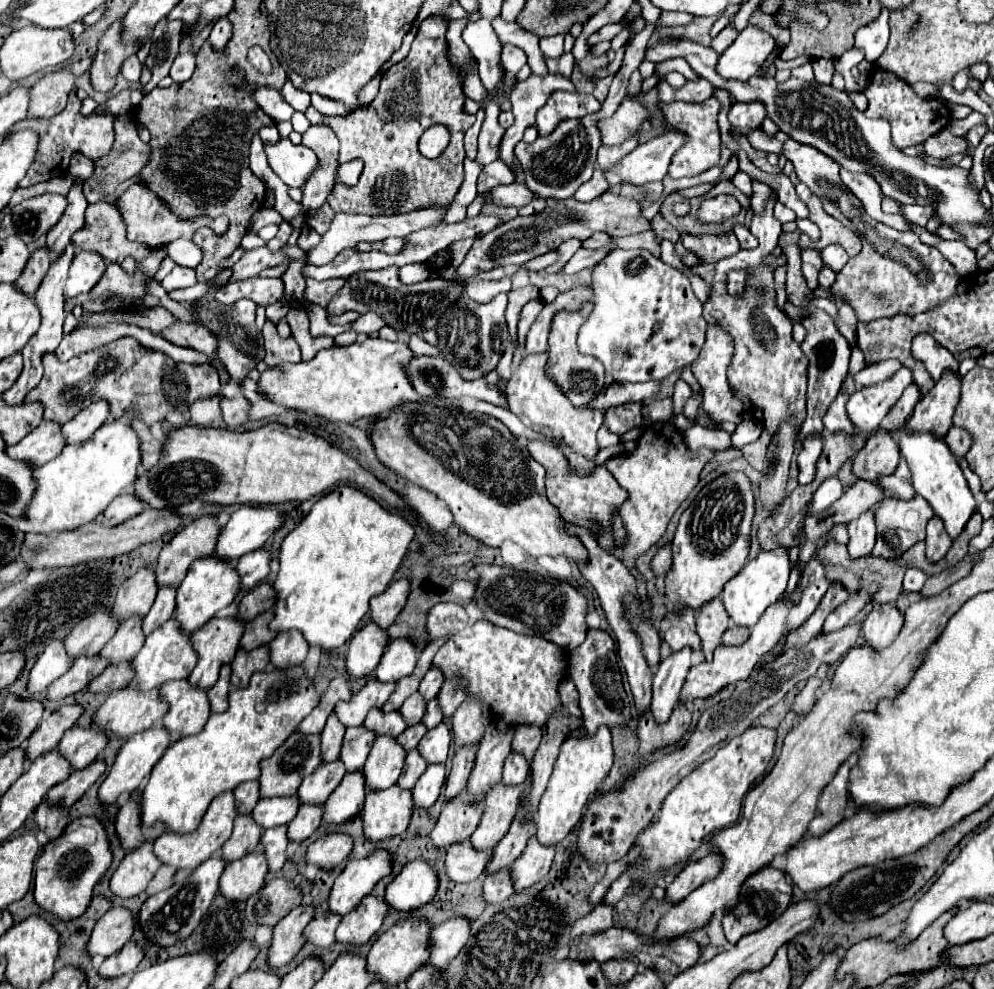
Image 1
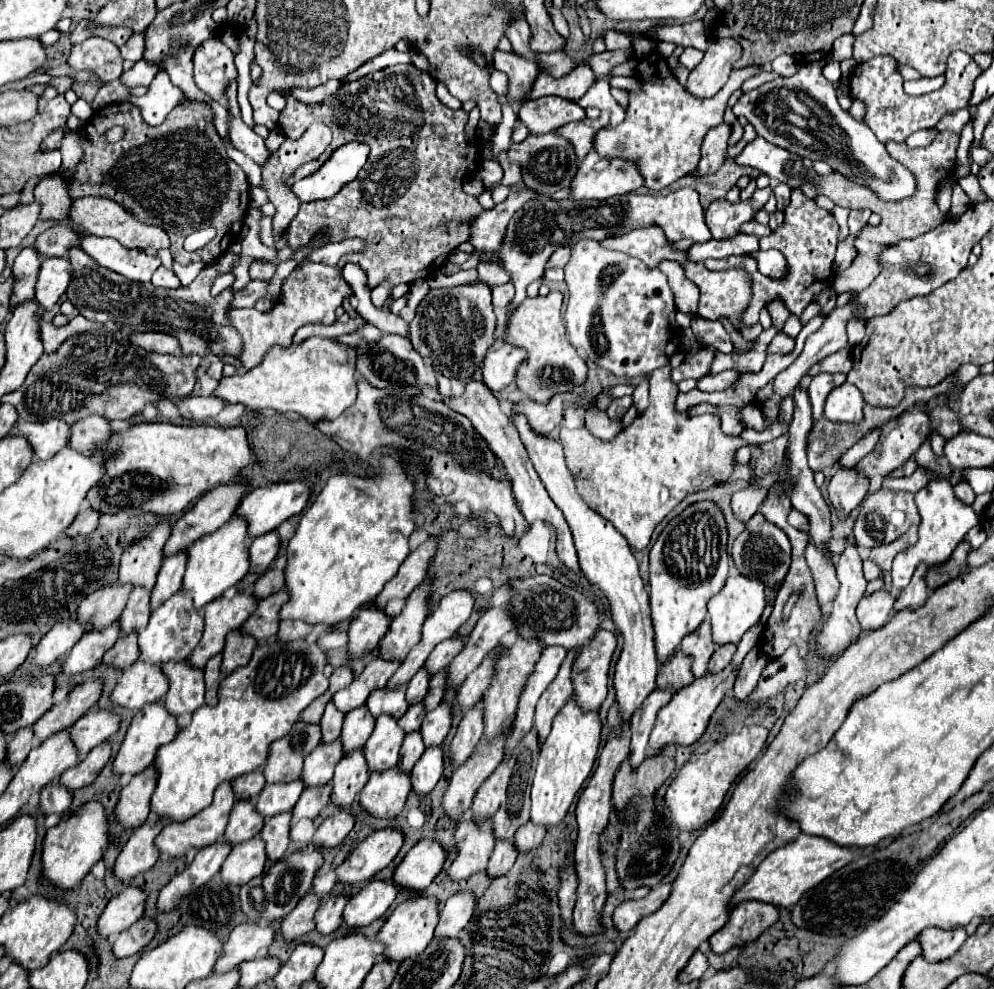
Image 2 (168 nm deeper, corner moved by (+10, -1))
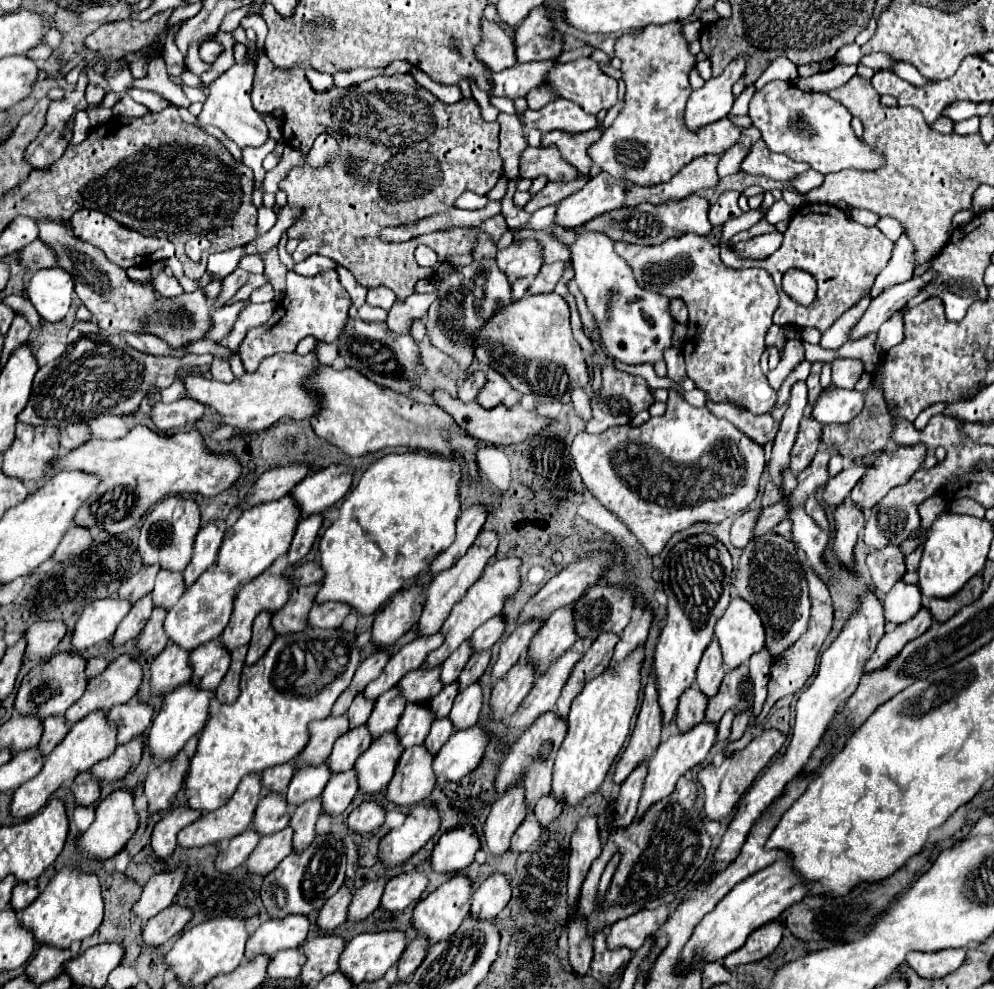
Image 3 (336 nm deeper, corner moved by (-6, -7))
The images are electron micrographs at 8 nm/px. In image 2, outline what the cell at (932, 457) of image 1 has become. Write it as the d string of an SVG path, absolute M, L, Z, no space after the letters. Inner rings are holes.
M930 478L930 482L916 492L916 506L918 506L918 512L920 512L920 518L922 518L922 524L918 528L918 542L900 552L896 558L894 558L894 564L892 564L892 590L898 594L902 588L908 586L912 574L914 574L914 568L924 562L928 566L934 566L934 564L942 564L950 558L952 550L956 548L958 542L962 542L962 538L966 536L966 532L978 524L978 518L972 510L972 506L964 506L956 494L954 494L954 488L948 480L944 478Z

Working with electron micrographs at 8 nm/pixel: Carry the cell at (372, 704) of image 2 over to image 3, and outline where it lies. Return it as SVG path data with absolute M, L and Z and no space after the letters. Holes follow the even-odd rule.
M420 666L416 672L408 672L408 676L404 676L398 682L398 688L400 694L406 698L406 702L418 704L418 702L432 700L432 696L436 696L436 692L442 690L440 666L436 668Z

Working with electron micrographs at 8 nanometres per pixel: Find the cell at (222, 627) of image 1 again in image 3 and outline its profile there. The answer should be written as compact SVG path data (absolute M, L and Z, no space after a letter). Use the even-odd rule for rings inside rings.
M264 570L260 576L256 576L256 578L250 580L246 586L242 586L240 592L238 592L238 596L236 596L236 602L234 602L232 618L230 618L226 630L224 630L222 636L220 636L220 640L224 642L224 646L226 646L228 650L234 650L234 648L238 648L238 646L248 644L248 642L250 642L250 632L252 632L252 622L254 622L254 618L256 618L260 612L264 612L264 610L278 612L278 610L286 604L288 596L290 596L290 590L292 590L290 580L288 580L286 576L282 576L282 574L280 574L280 576L274 576L274 574L270 574L270 570Z

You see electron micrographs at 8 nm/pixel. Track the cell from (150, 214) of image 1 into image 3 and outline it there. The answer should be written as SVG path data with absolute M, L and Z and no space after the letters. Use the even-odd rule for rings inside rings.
M82 208L82 210L74 212L74 216L72 216L72 232L74 232L76 238L102 248L106 258L112 264L116 264L116 266L120 266L124 270L128 270L130 266L154 264L154 262L160 262L160 260L166 260L166 258L174 256L174 244L168 242L166 238L146 238L136 230L124 228L122 224L118 224L116 220L112 220L110 216L98 212L98 210Z

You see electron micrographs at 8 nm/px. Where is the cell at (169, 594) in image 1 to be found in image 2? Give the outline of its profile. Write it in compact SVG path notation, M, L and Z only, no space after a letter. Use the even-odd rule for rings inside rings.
M186 552L176 554L172 558L164 558L162 568L158 572L156 586L154 586L152 596L150 596L152 610L162 606L172 594L176 594L180 590L180 580L184 576L184 562L186 562Z

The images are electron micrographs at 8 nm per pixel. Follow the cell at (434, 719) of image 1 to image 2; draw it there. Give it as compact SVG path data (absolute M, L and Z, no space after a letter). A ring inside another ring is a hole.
M444 670L440 674L436 674L432 680L430 680L430 686L428 686L428 694L424 698L424 710L426 714L432 712L432 708L436 708L440 702L442 702L442 696L444 696Z

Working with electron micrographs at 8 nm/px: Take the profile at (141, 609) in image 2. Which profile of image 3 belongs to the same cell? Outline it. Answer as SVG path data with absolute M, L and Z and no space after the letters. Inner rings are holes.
M162 568L156 576L156 586L154 586L154 606L164 606L170 610L178 598L184 594L186 584L184 584L184 574L182 572L168 572Z

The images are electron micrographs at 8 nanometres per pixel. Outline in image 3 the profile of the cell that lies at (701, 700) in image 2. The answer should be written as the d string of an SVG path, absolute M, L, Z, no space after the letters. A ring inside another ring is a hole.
M700 722L690 732L676 734L676 736L670 736L666 742L660 742L656 754L648 762L648 776L644 780L644 792L640 796L636 820L640 820L644 816L644 812L648 812L648 808L652 804L660 802L664 796L670 796L674 792L674 788L676 788L678 778L684 776L688 770L696 768L698 764L702 764L706 760L710 748L714 746L714 742L716 742L716 724L710 724L710 722Z

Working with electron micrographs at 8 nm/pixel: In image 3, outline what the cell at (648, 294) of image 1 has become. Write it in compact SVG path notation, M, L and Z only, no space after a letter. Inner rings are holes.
M578 230L576 232L576 240L570 244L570 262L572 268L576 272L576 284L580 288L580 292L586 296L588 308L594 312L596 322L598 322L598 330L602 336L604 346L608 348L608 352L618 358L624 364L642 364L642 362L656 362L662 358L662 352L670 346L670 338L672 338L672 328L674 328L674 318L668 312L668 298L648 292L644 288L640 288L636 284L636 280L632 278L632 270L630 266L614 252L614 242L604 236L602 232L586 232L586 230Z

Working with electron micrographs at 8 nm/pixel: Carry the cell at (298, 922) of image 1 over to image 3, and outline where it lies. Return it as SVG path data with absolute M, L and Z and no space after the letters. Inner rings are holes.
M344 884L320 910L318 914L318 928L332 932L348 918L348 906L352 900L352 890Z

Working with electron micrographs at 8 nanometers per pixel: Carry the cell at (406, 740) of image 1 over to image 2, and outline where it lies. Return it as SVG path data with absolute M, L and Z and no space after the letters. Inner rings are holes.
M416 704L416 706L408 708L408 712L398 720L398 724L406 734L410 734L410 732L420 730L422 720L424 720L424 708L422 708L422 704Z

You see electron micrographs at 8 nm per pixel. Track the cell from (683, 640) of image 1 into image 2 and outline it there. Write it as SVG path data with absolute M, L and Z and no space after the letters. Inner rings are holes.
M676 650L676 654L672 654L672 658L668 658L668 662L660 662L658 666L660 666L660 670L658 670L656 684L660 688L674 686L678 690L694 680L692 658L688 658L682 650Z

